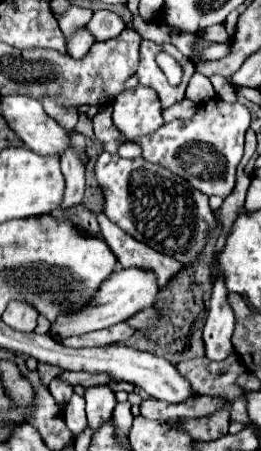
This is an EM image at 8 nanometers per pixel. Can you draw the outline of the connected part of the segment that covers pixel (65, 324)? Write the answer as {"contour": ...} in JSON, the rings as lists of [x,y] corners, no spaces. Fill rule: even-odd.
{"contour":[[[130,267],[130,269],[120,269],[114,271],[98,289],[98,293],[94,295],[94,301],[90,301],[90,305],[86,305],[82,311],[72,313],[72,315],[62,315],[58,317],[58,321],[52,325],[50,333],[58,339],[62,337],[70,337],[70,335],[82,335],[88,331],[96,331],[96,329],[104,329],[110,327],[114,323],[122,323],[126,319],[130,319],[132,315],[140,313],[142,309],[150,309],[156,307],[158,301],[158,281],[154,271],[150,269],[138,269],[138,267]]]}

